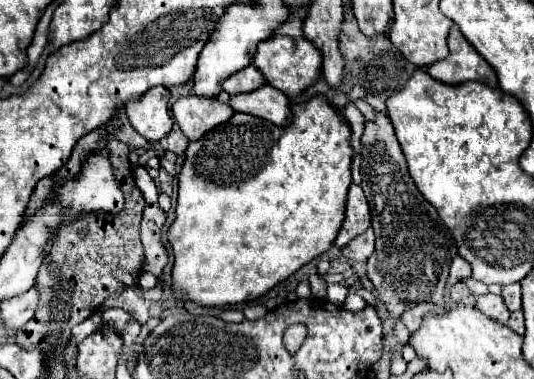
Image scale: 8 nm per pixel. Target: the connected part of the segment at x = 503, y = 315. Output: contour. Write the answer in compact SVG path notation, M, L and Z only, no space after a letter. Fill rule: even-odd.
M493 293L481 295L481 297L477 297L475 307L477 307L483 315L487 315L489 319L495 319L495 321L501 323L501 325L507 325L507 321L509 321L509 311L507 311L501 295L493 295Z

